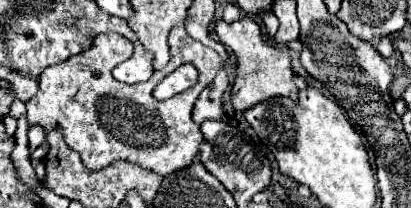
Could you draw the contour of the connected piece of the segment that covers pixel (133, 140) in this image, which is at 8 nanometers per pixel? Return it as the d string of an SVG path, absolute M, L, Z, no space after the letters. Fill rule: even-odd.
M174 28L172 36L168 36L168 44L170 62L162 70L156 70L146 82L124 84L112 76L112 70L132 56L132 42L112 32L94 36L90 48L70 56L62 64L48 66L40 74L40 90L26 104L28 126L38 124L46 134L60 126L66 146L78 152L84 168L92 172L102 170L116 160L138 164L144 170L162 176L186 168L192 160L196 160L200 140L204 140L200 128L192 122L192 106L198 94L214 80L224 64L212 48L188 36L184 28ZM182 64L192 64L198 70L198 82L170 100L156 102L152 98L154 86L162 80L162 76L172 74Z

